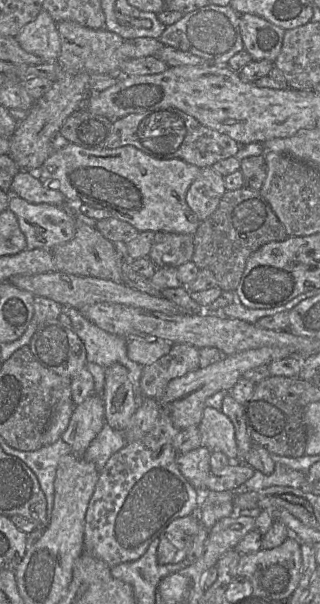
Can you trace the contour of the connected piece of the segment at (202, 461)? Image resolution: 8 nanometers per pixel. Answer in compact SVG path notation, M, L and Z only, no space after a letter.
M201 445L187 453L178 454L176 458L176 463L181 474L202 494L207 492L204 491L204 488L205 480L211 471L210 455L211 451Z

